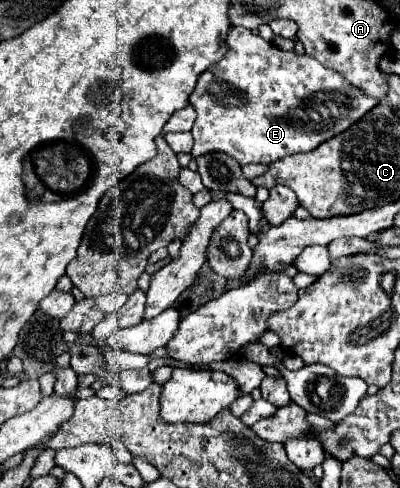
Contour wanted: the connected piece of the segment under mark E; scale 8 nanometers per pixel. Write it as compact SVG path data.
M233 26L227 36L227 54L199 76L197 86L189 96L189 104L197 112L191 130L195 140L191 154L193 158L197 158L201 154L217 150L233 156L239 164L271 164L289 154L309 152L325 140L345 132L377 102L379 100L361 94L337 72L327 70L311 56L297 56L295 52L285 52L275 44L263 40L259 34L241 26Z

